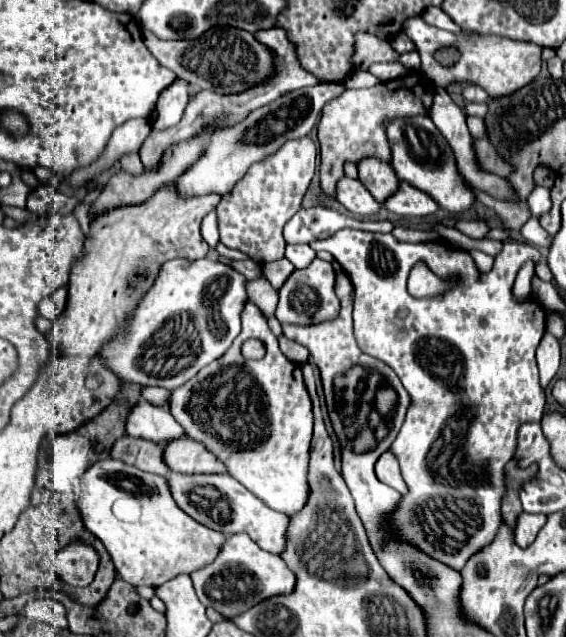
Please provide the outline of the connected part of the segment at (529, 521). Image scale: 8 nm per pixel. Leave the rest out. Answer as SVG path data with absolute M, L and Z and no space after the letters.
M520 513L518 521L516 521L516 545L520 547L528 547L530 543L534 543L538 531L544 527L546 523L546 515L530 515L530 513Z

